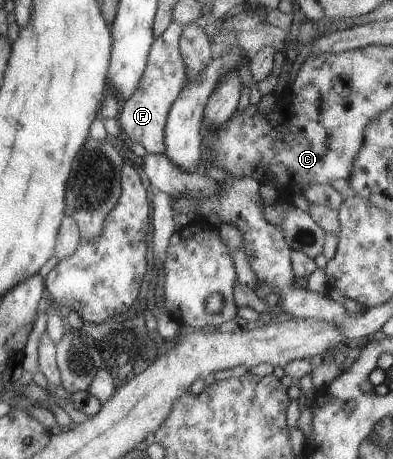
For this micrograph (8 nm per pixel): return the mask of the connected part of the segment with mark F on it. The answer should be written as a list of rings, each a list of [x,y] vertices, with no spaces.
[[[173,21],[158,37],[153,38],[147,55],[147,64],[137,85],[136,91],[130,96],[118,113],[118,125],[132,142],[137,142],[144,147],[146,153],[156,155],[165,154],[163,142],[165,121],[180,93],[183,83],[187,78],[182,58],[179,54],[179,35],[182,28]]]

